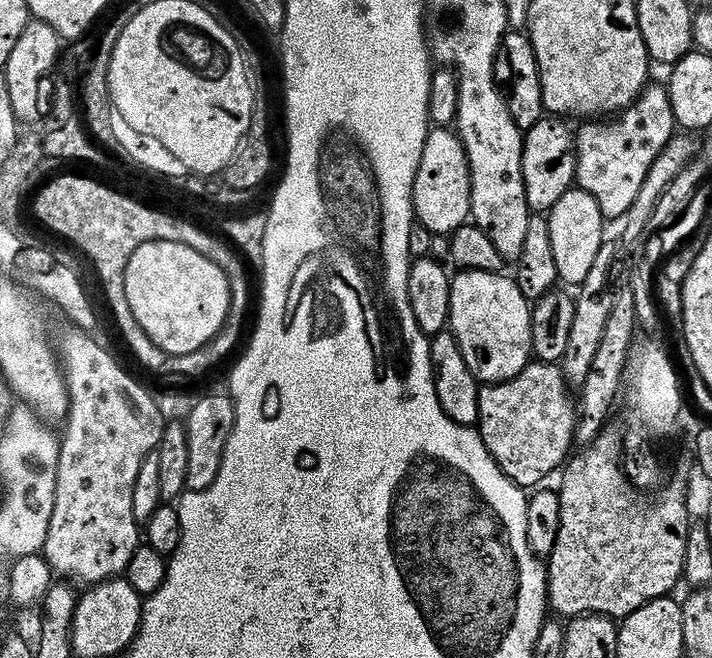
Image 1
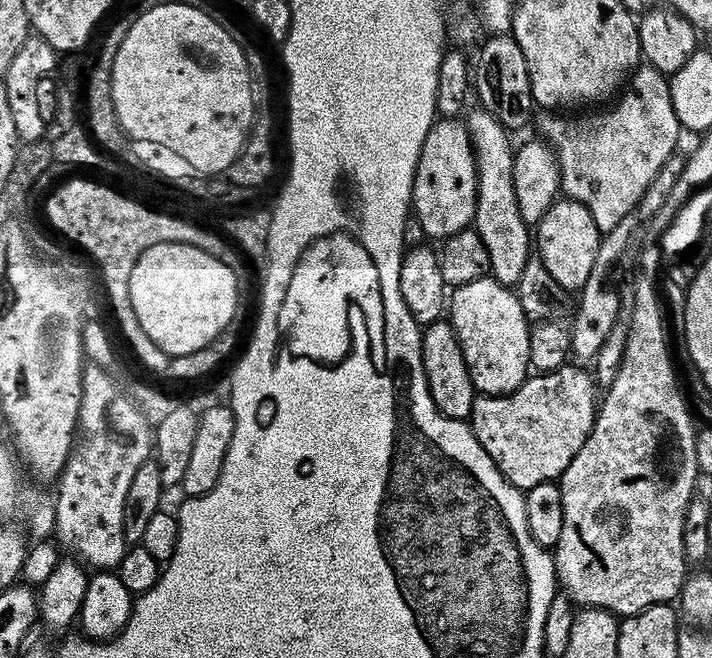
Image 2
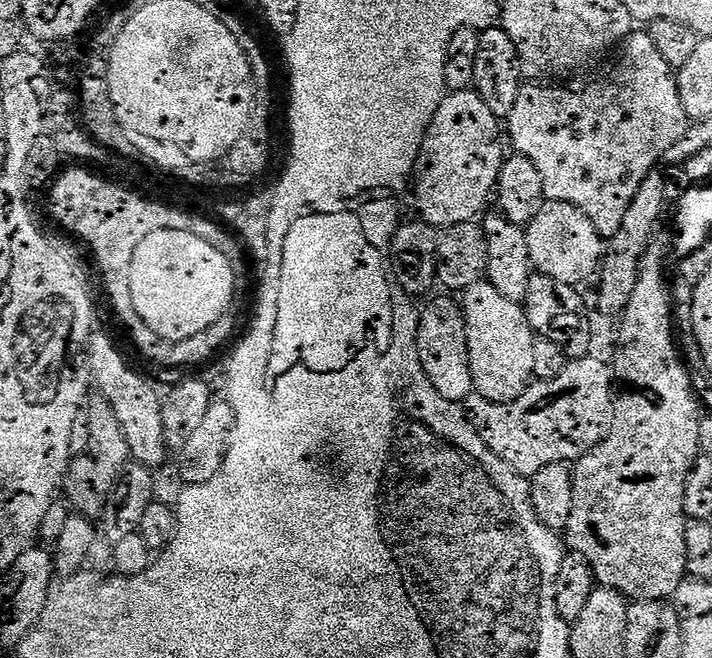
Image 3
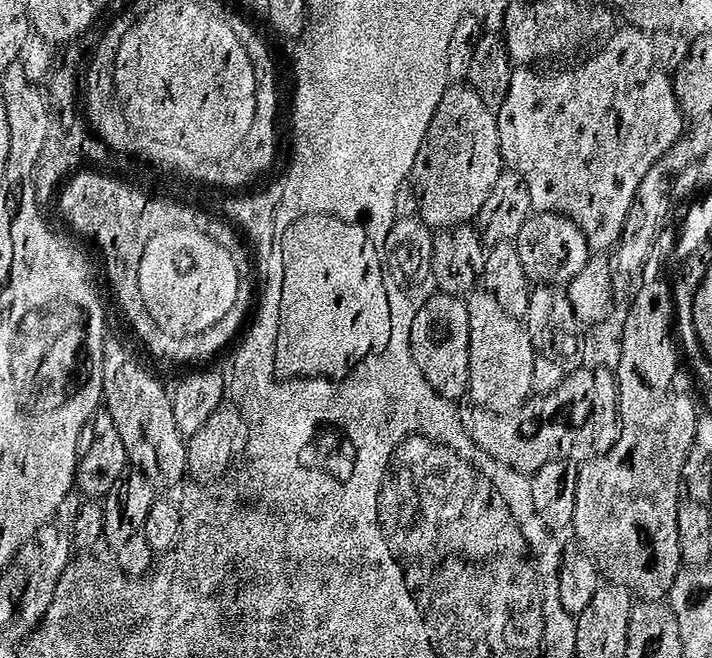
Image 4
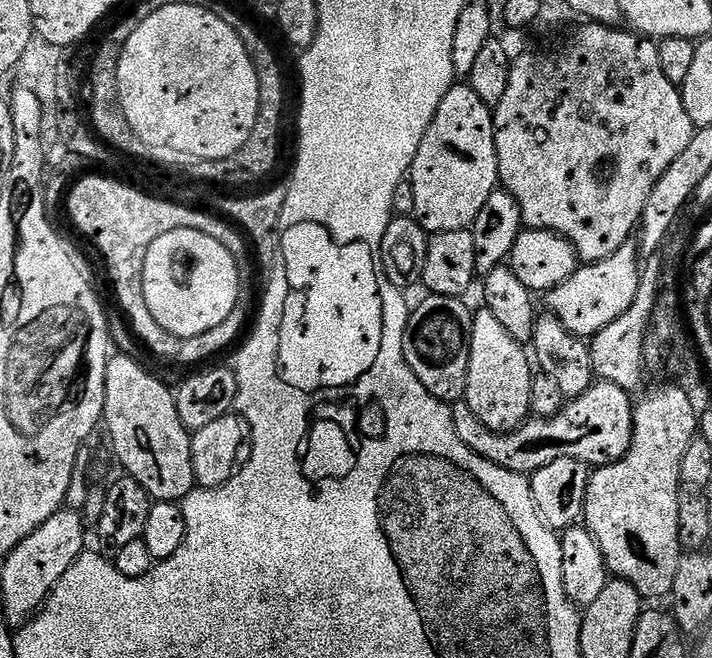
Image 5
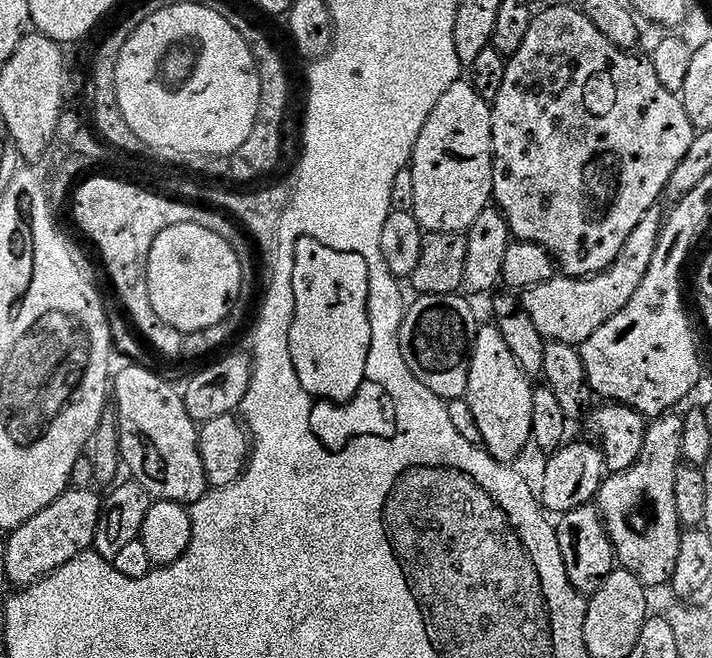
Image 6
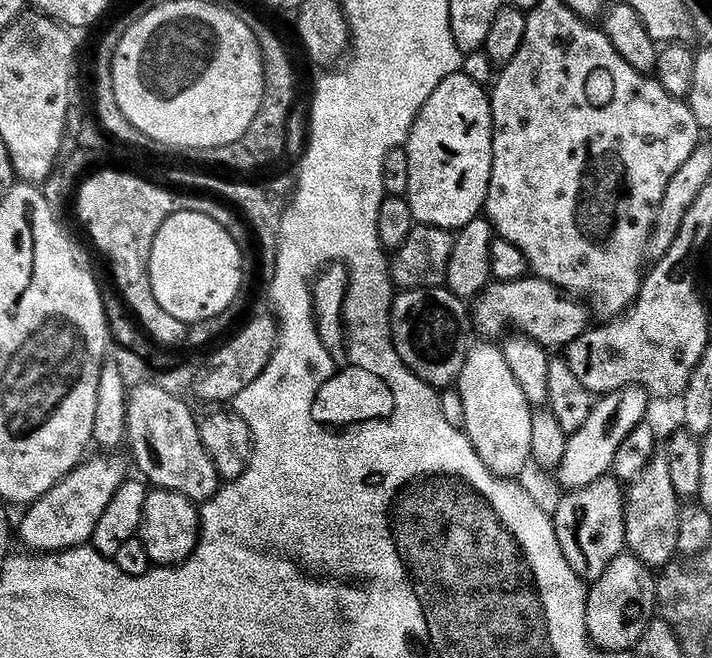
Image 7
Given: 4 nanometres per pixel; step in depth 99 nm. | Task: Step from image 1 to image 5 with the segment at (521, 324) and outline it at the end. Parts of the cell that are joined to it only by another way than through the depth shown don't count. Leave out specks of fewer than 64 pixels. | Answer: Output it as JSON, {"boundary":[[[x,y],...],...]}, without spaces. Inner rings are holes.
{"boundary":[[[477,311],[472,317],[470,366],[464,399],[490,431],[512,432],[529,419],[533,375],[534,364],[525,345],[512,338],[492,312]]]}

